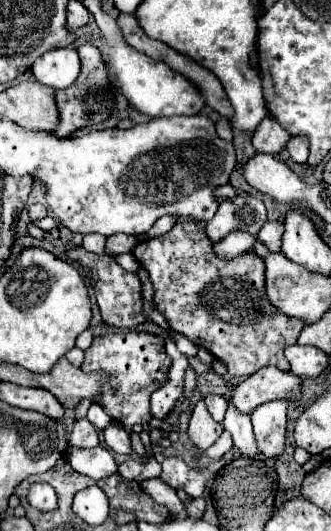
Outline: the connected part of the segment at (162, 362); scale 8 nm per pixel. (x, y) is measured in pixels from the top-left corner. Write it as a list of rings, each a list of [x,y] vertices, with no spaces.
[[[121,329],[121,331],[107,331],[95,337],[93,345],[85,351],[85,361],[81,369],[85,373],[103,371],[109,375],[109,381],[103,383],[101,395],[97,399],[111,419],[131,429],[133,425],[145,425],[151,421],[149,397],[153,391],[165,385],[169,367],[171,367],[171,357],[165,353],[161,337],[151,335],[147,331]]]

